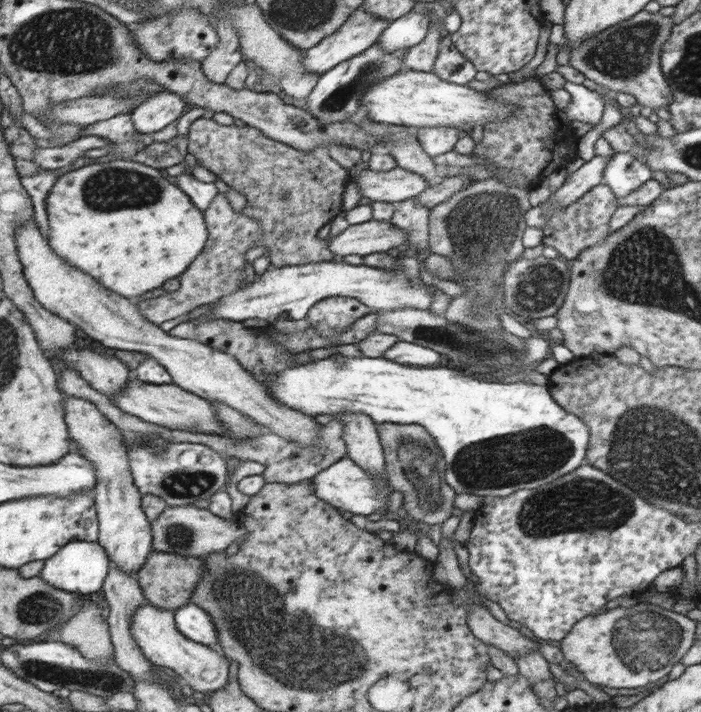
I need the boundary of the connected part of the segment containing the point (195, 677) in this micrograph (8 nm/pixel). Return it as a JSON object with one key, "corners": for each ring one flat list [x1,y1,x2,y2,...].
{"corners":[[150,603,134,614,133,634,145,656,156,665,173,669,195,690,196,696,212,694,228,683,230,662,215,647,199,644,177,628,176,611,165,610]]}

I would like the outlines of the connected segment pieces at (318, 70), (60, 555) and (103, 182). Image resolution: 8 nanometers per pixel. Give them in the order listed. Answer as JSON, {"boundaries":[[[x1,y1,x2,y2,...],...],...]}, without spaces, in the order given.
{"boundaries":[[[360,5,348,16,347,22,341,24,341,27,333,35,325,37,320,43,304,51,304,59,302,60,304,71,319,76,324,72,331,71,336,64,359,55,361,51,373,45,383,30,389,26,389,23,388,20,377,18,374,14,368,13,363,5]],[[73,541,47,559,40,577,60,590,85,595,99,592,104,588,105,580,110,571,111,560,104,545,98,541]],[[110,159,104,163,93,163,83,167,79,167,73,171,69,171,62,175,55,186,51,189,47,197,48,219,51,222,50,241,53,248,57,248,56,253,69,260,69,264,73,264,75,268,81,268,83,272,89,272,93,278,101,280,101,284,105,284,109,290,113,290,121,296,128,299,135,299,149,290,155,290,159,286,163,286,167,280,177,278,184,274,185,270,195,262,196,258,204,251,205,245,209,241,208,223,204,218,204,212,192,201,192,197,179,188,174,182,171,183,167,177,161,176,159,169,150,167,149,165,133,161]]]}

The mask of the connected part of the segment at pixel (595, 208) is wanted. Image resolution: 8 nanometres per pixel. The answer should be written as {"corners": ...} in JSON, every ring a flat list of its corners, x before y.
{"corners":[[599,183,573,204,563,208,563,211,548,218,541,228,543,247,554,248,559,253,559,257,564,260,575,259,582,251,593,247,611,233,611,218,616,212,617,205,616,195,608,185]]}

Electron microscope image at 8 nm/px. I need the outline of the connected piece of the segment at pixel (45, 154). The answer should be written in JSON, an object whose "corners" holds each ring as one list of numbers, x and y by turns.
{"corners":[[80,136,63,146,37,148,31,161,42,169,54,170,68,165,72,160,82,156,86,150,101,148,107,143,109,140,100,136]]}

